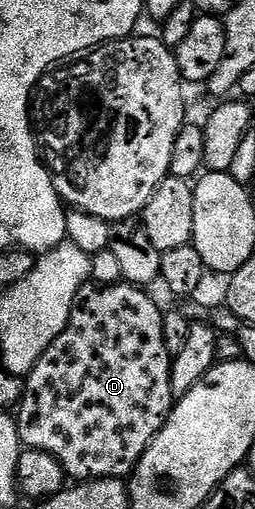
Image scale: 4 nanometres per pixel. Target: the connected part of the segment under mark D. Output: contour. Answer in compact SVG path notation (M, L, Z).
M123 280L114 286L99 286L97 284L83 286L74 297L72 312L68 316L68 324L64 328L64 332L60 332L60 336L56 336L56 340L47 348L44 356L40 356L40 360L36 360L36 368L32 368L32 372L25 375L26 391L16 407L18 435L23 447L31 450L43 450L56 456L56 460L64 468L67 479L70 480L125 479L133 471L135 464L142 459L142 454L150 447L151 440L162 431L162 425L166 423L166 416L176 401L170 379L172 356L164 344L163 313L163 310L152 304L152 300L146 295L146 291L141 285L130 285Z

